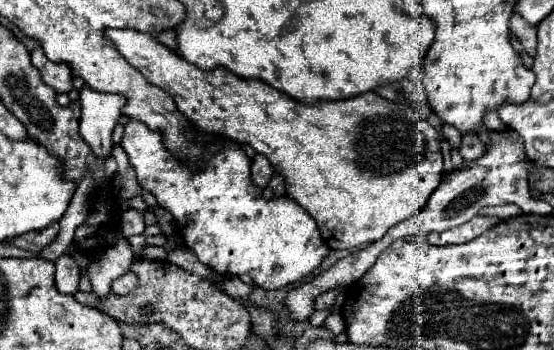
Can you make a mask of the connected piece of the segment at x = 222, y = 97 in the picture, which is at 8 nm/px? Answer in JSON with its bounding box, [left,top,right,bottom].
[105,28,445,250]

